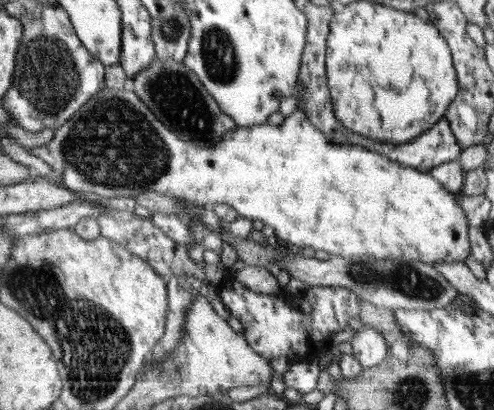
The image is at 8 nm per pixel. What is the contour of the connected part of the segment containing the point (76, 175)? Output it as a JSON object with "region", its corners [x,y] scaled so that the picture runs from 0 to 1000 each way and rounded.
{"region":[[[215,212],[200,229],[184,239],[132,305],[113,315],[109,334],[101,346],[83,359],[71,359],[59,376],[71,378],[89,390],[107,412],[109,422],[126,429],[132,459],[168,471],[194,471],[215,485],[229,490],[233,480],[265,480],[273,483],[281,471],[302,471],[302,466],[318,466],[348,483],[374,485],[387,495],[399,495],[411,505],[427,505],[429,500],[468,500],[476,515],[488,527],[510,539],[520,534],[534,544],[540,554],[551,556],[553,580],[579,593],[583,600],[605,610],[613,602],[630,602],[636,612],[658,612],[670,629],[676,624],[719,627],[719,624],[755,624],[767,632],[812,627],[828,634],[852,634],[864,644],[885,644],[893,634],[917,634],[921,639],[937,639],[947,617],[949,583],[945,583],[945,534],[941,520],[933,515],[921,478],[915,468],[905,466],[881,432],[870,422],[852,422],[846,412],[828,407],[822,400],[804,398],[785,380],[749,368],[731,354],[688,351],[678,349],[658,329],[658,322],[634,305],[626,293],[621,273],[601,254],[599,268],[585,283],[577,285],[567,307],[543,302],[520,302],[514,307],[484,307],[468,322],[460,322],[451,332],[451,341],[427,349],[393,349],[374,337],[366,337],[358,322],[346,317],[334,305],[312,276],[302,266],[300,254],[291,249],[275,229],[267,215],[225,217]]]}

